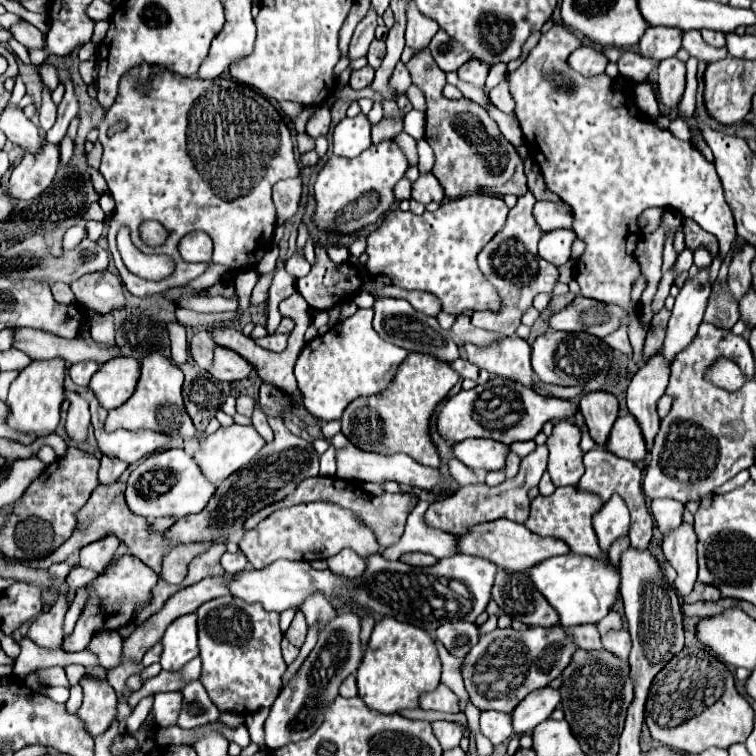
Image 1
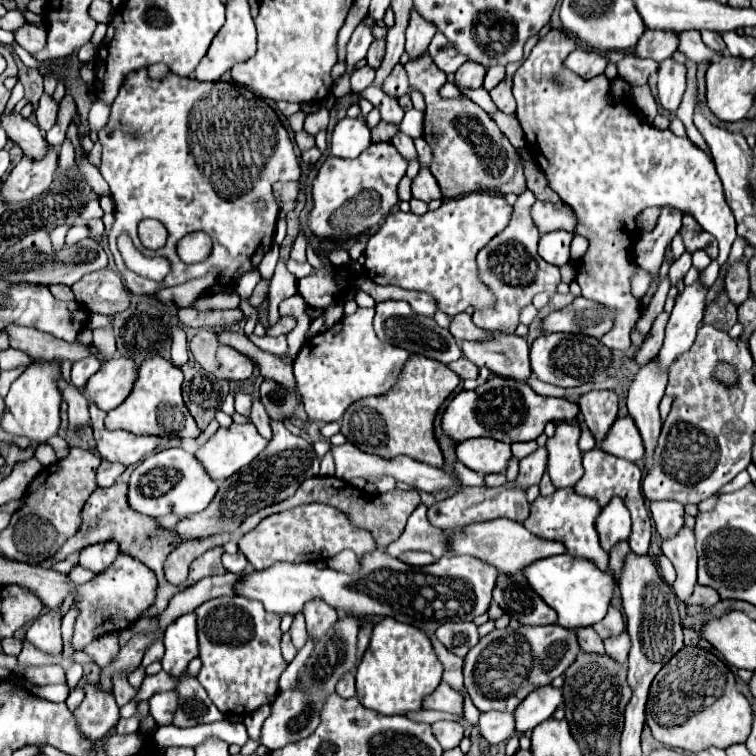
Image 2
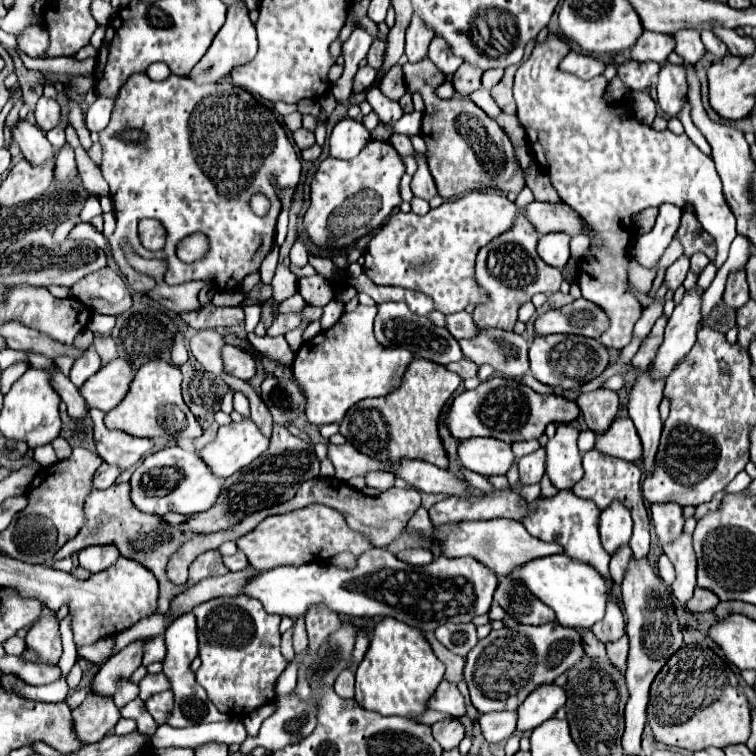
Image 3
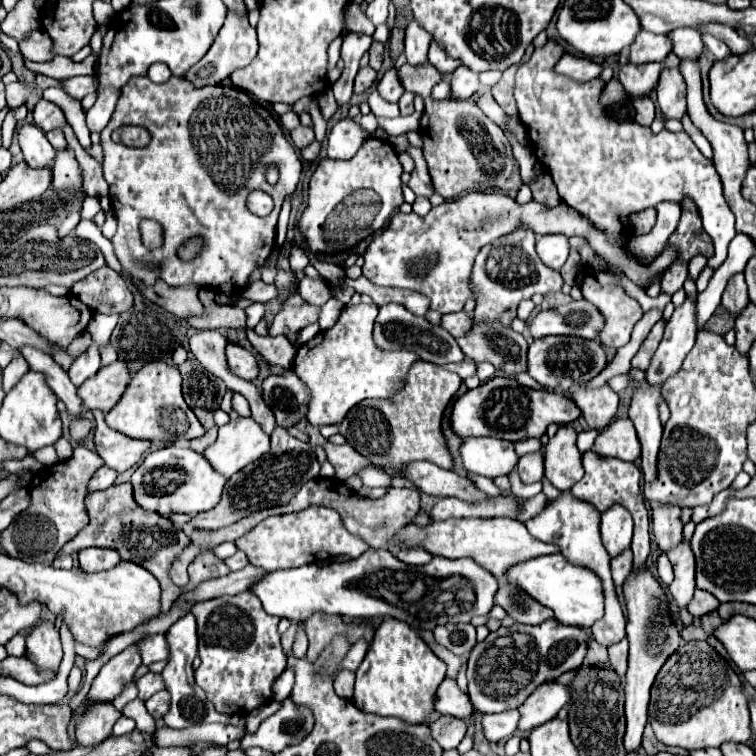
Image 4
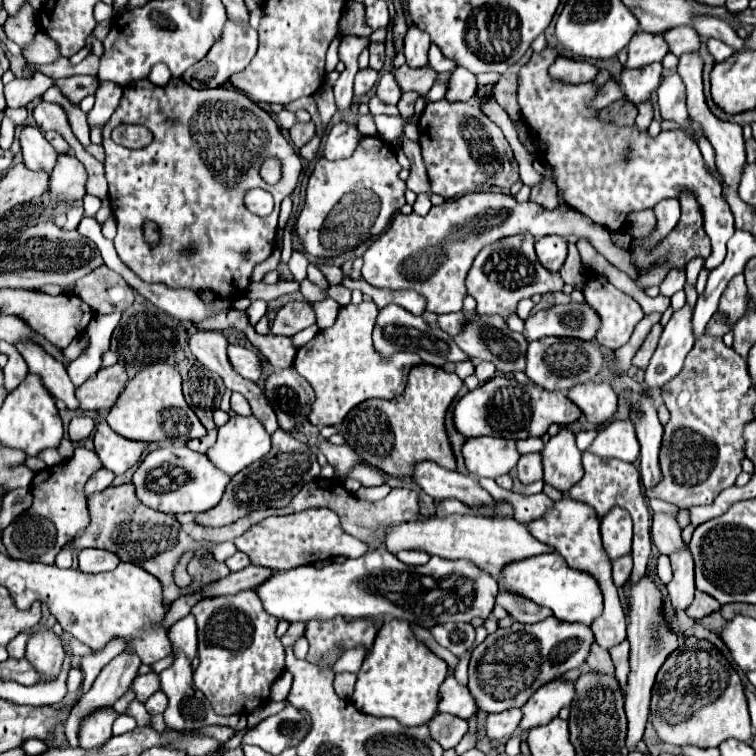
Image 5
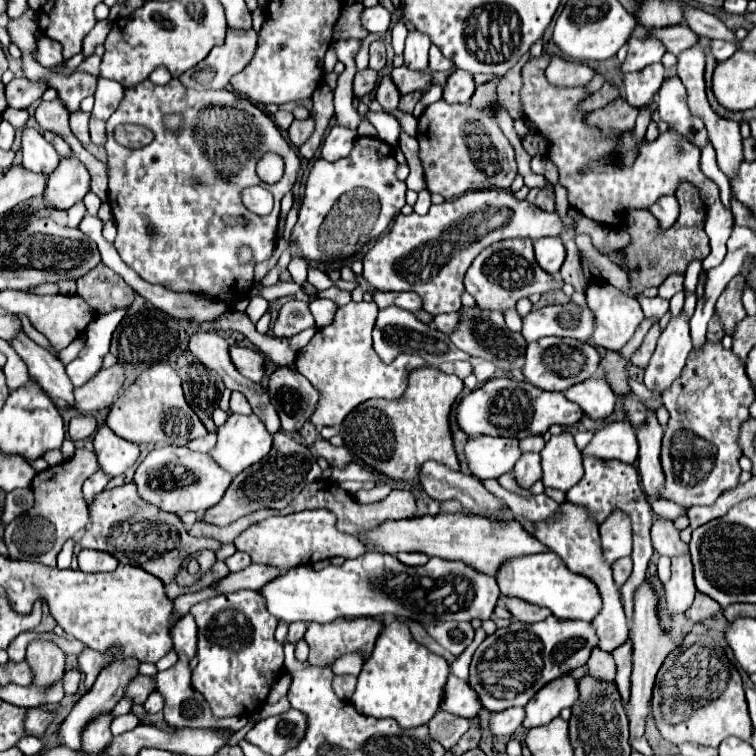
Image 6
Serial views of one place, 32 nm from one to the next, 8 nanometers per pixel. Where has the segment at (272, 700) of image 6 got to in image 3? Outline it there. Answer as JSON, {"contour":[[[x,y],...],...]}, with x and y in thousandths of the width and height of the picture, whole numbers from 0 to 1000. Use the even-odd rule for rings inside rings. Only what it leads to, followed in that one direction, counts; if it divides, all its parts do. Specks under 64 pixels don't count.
{"contour":[[[386,878],[386,881],[381,881],[381,884],[370,892],[370,897],[368,897],[365,907],[362,907],[365,923],[370,923],[370,921],[376,921],[376,918],[381,918],[381,915],[389,913],[389,907],[392,907],[392,886],[394,886],[392,881],[394,881],[394,878]]]}

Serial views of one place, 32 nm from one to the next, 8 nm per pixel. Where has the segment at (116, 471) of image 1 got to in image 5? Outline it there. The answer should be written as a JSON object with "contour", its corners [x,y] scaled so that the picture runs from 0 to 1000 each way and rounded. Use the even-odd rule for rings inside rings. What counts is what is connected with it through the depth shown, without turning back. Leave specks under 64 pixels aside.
{"contour":[[[132,619],[132,622],[114,638],[114,643],[111,643],[114,659],[119,659],[124,651],[132,651],[132,648],[143,646],[148,635],[151,635],[151,627],[143,624],[143,622],[138,622],[138,619]]]}

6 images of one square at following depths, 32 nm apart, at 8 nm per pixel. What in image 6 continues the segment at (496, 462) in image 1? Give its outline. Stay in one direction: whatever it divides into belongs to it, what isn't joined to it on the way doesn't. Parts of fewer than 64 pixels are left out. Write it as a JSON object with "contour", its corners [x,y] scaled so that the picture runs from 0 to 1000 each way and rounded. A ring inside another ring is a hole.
{"contour":[[[651,577],[622,579],[614,598],[624,627],[635,635],[659,632],[661,627],[675,624],[690,601],[683,579]]]}

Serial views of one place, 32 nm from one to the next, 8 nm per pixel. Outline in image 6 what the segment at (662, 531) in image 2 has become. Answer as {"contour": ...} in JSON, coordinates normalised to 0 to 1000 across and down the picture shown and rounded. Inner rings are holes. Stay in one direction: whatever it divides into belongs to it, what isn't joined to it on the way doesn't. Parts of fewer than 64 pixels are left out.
{"contour":[[[881,685],[868,688],[868,693],[862,696],[862,720],[865,728],[873,735],[899,735],[899,733],[910,733],[910,720],[905,720],[897,709],[897,701],[892,698],[889,688],[881,690]]]}

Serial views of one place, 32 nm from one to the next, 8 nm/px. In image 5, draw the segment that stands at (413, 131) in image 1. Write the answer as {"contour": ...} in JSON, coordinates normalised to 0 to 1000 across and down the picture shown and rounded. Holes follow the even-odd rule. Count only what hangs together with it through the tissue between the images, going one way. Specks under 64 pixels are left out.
{"contour":[[[492,153],[495,164],[500,169],[500,180],[505,185],[511,185],[513,190],[519,190],[524,183],[532,180],[534,172],[534,159],[529,153]]]}

